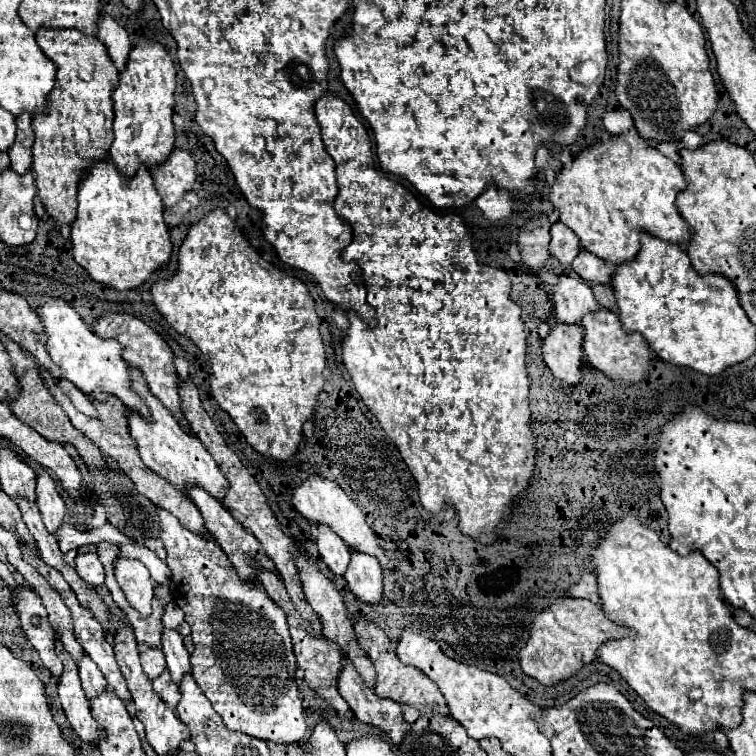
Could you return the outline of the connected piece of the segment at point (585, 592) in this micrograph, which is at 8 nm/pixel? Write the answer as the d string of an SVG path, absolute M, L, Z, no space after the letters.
M584 572L580 576L580 580L574 586L570 586L568 594L574 596L574 598L586 598L586 600L592 600L592 602L598 604L600 598L598 598L598 592L596 592L596 576Z

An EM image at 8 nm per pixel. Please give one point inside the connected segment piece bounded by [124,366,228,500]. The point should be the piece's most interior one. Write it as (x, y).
(181, 458)

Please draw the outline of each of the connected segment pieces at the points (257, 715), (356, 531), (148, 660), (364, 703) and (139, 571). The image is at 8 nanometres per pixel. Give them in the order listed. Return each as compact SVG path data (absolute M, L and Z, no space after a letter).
M156 506L156 516L160 522L160 540L164 542L164 548L168 552L166 564L172 570L170 590L174 602L186 614L184 620L192 628L194 652L190 656L190 662L194 680L230 730L238 730L262 740L272 740L276 744L300 742L308 728L304 720L304 708L298 698L298 666L292 652L284 610L266 594L260 584L252 580L240 580L240 576L232 568L228 568L228 558L218 542L202 538L200 534L192 534L180 524L176 516L160 506Z
M314 474L310 478L306 478L302 484L298 484L294 490L292 490L292 502L296 506L296 510L306 516L308 520L316 522L316 524L328 524L330 528L334 528L338 532L338 536L350 546L350 548L356 548L360 552L366 552L366 554L372 554L380 560L382 566L388 566L388 558L384 556L384 552L380 550L378 546L378 538L376 534L370 530L370 526L366 524L366 516L362 514L362 510L354 504L354 500L332 480L320 476L320 474Z
M144 648L140 654L140 662L148 678L156 678L166 668L166 660L160 648Z
M344 656L342 670L338 674L338 692L350 704L356 718L366 724L374 724L388 732L394 744L400 744L408 730L408 722L402 716L402 706L392 698L378 696L358 674L350 658Z
M118 556L114 560L114 574L120 588L126 594L126 600L132 608L136 608L142 616L152 612L152 598L154 598L154 580L150 578L148 568L134 558Z

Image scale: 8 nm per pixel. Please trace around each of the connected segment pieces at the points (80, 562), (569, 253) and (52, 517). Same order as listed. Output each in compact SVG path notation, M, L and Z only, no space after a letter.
M80 554L76 556L76 572L90 586L104 584L104 568L96 554Z
M560 220L552 224L552 240L550 240L549 251L560 264L570 266L570 262L576 258L580 250L580 240L578 236L564 226Z
M42 470L36 474L36 504L42 512L42 522L52 534L56 534L66 514L66 504L58 494L56 480L52 478L52 474L46 474Z

